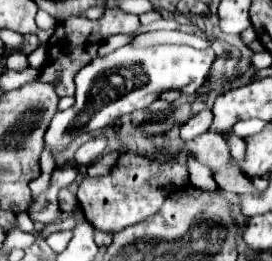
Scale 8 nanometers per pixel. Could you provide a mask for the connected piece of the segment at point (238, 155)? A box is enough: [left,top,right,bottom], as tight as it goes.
[226,130,244,160]

